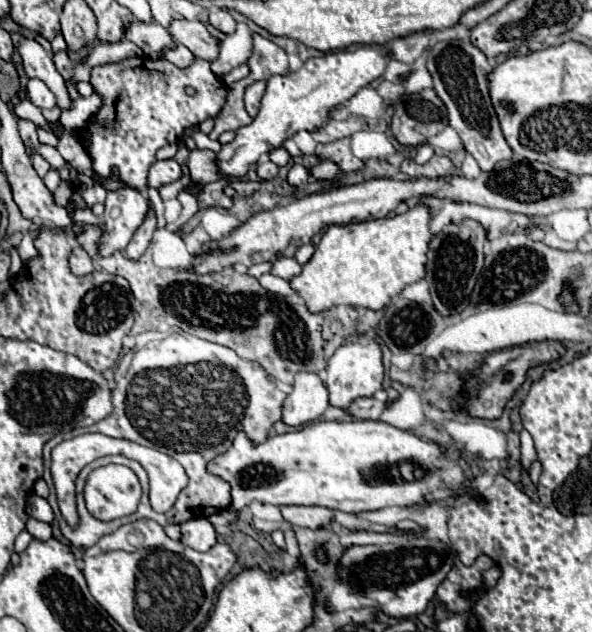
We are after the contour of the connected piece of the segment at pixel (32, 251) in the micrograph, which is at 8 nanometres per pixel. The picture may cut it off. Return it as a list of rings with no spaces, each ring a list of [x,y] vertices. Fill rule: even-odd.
[[[34,230],[24,235],[24,239],[22,239],[20,247],[18,247],[18,253],[20,253],[22,261],[26,261],[26,259],[32,259],[32,257],[36,257],[36,255],[38,255],[38,251],[36,251],[36,247],[34,247],[34,241],[36,237],[37,231]]]

